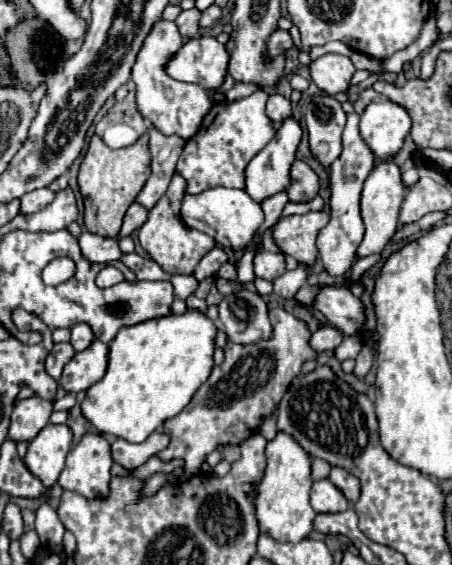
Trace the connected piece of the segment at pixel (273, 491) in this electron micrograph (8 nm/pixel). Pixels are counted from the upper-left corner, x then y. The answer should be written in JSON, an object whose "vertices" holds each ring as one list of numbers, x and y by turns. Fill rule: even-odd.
{"vertices":[[278,433,274,441,266,445,266,473,264,479,256,485,258,495,256,495,256,517,260,523,260,531,272,535,278,541,290,541,298,543,306,539,312,533,312,521,316,517,316,511,310,505,310,487,312,487,312,477,310,477,310,457,288,437,286,433]]}

